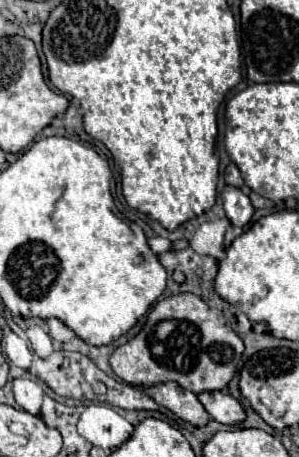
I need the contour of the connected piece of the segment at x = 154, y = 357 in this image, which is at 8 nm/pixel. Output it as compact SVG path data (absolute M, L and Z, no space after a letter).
M185 292L159 300L149 310L141 330L113 352L111 368L121 380L139 388L173 380L199 394L225 388L241 364L241 354L243 342L223 312L209 308L199 296Z

